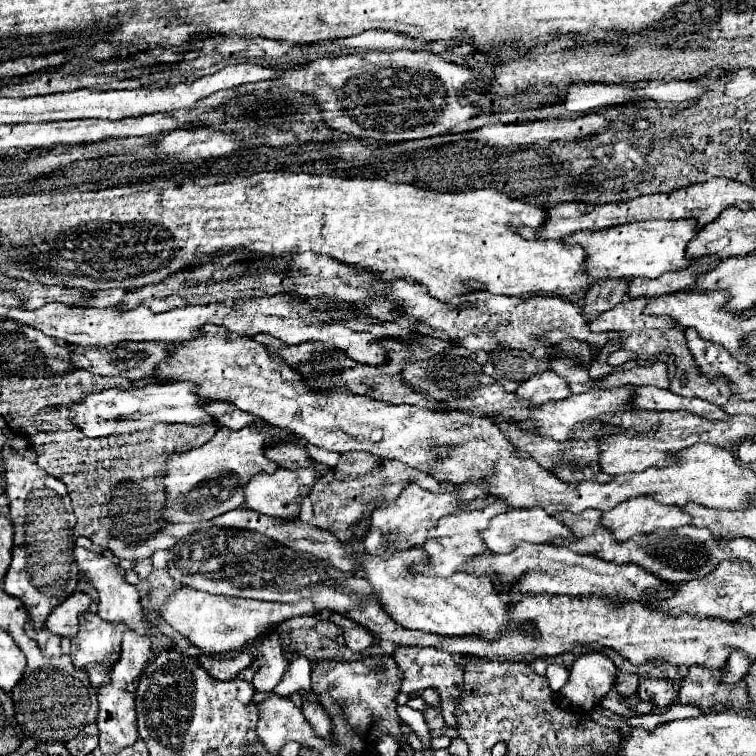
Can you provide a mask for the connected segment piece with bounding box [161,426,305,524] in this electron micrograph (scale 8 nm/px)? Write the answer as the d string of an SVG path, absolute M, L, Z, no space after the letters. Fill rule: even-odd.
M265 426L263 432L255 428L241 428L229 430L219 428L217 434L203 446L187 450L183 454L171 452L165 462L163 470L163 484L165 484L165 506L161 510L161 520L171 524L191 524L213 520L219 514L239 508L243 496L243 486L247 480L259 472L275 472L277 464L265 458L265 438L267 436L281 436L285 442L305 442L303 438L293 436L287 430Z

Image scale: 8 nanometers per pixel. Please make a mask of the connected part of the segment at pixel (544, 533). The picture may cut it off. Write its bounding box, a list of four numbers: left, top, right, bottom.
[481,508,575,554]

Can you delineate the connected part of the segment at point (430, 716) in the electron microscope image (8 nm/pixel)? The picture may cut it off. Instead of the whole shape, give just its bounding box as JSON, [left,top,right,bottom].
[423,706,445,738]

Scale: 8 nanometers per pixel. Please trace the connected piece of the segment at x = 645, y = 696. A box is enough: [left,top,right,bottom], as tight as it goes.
[637,678,677,708]

